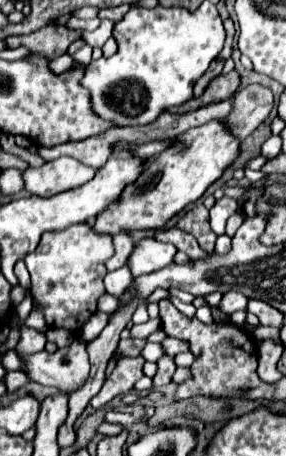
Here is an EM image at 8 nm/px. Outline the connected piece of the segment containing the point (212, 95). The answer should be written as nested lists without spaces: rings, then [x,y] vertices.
[[[233,70],[229,74],[221,74],[217,76],[209,86],[207,90],[203,92],[203,96],[199,98],[191,98],[189,102],[177,106],[177,108],[171,108],[171,112],[191,112],[191,110],[197,110],[201,106],[207,106],[211,102],[221,102],[221,100],[227,100],[235,94],[239,86],[239,74]]]

